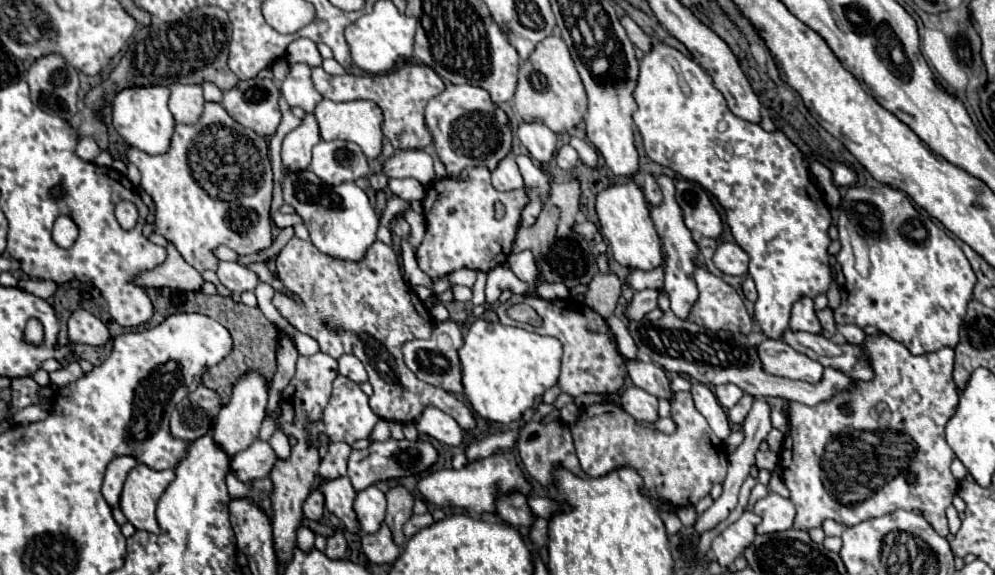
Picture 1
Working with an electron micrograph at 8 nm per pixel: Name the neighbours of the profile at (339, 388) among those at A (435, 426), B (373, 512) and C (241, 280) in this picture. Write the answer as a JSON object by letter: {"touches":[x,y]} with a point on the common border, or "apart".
{"A":"apart","B":"apart","C":"apart"}

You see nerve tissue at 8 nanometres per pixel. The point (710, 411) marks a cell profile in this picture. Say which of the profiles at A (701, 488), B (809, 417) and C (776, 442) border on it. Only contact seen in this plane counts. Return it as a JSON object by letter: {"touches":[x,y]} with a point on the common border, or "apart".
{"A":{"touches":[704,418]},"B":"apart","C":"apart"}

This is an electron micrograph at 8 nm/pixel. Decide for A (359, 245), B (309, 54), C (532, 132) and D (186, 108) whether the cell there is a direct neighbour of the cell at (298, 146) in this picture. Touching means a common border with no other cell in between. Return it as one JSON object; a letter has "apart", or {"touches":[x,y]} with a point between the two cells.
{"A":{"touches":[297,170]},"B":"apart","C":"apart","D":"apart"}

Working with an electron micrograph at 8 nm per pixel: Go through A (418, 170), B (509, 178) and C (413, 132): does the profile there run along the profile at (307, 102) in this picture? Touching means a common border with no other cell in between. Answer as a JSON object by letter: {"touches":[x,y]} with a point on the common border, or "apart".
{"A":"apart","B":"apart","C":{"touches":[314,85]}}

